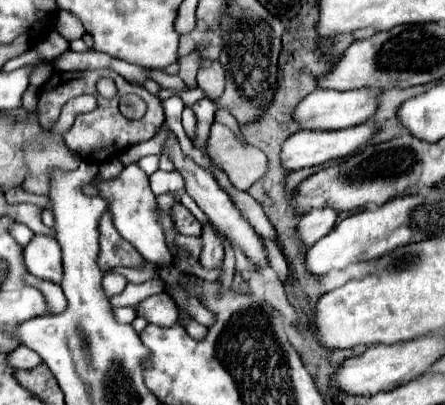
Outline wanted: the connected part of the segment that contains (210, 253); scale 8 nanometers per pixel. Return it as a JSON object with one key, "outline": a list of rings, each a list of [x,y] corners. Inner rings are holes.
{"outline":[[[204,226],[204,230],[202,230],[202,242],[204,242],[204,248],[202,248],[202,254],[198,258],[200,264],[202,264],[202,268],[206,268],[206,270],[220,268],[222,260],[224,260],[224,246],[216,238],[216,234],[212,232],[210,226]]]}

